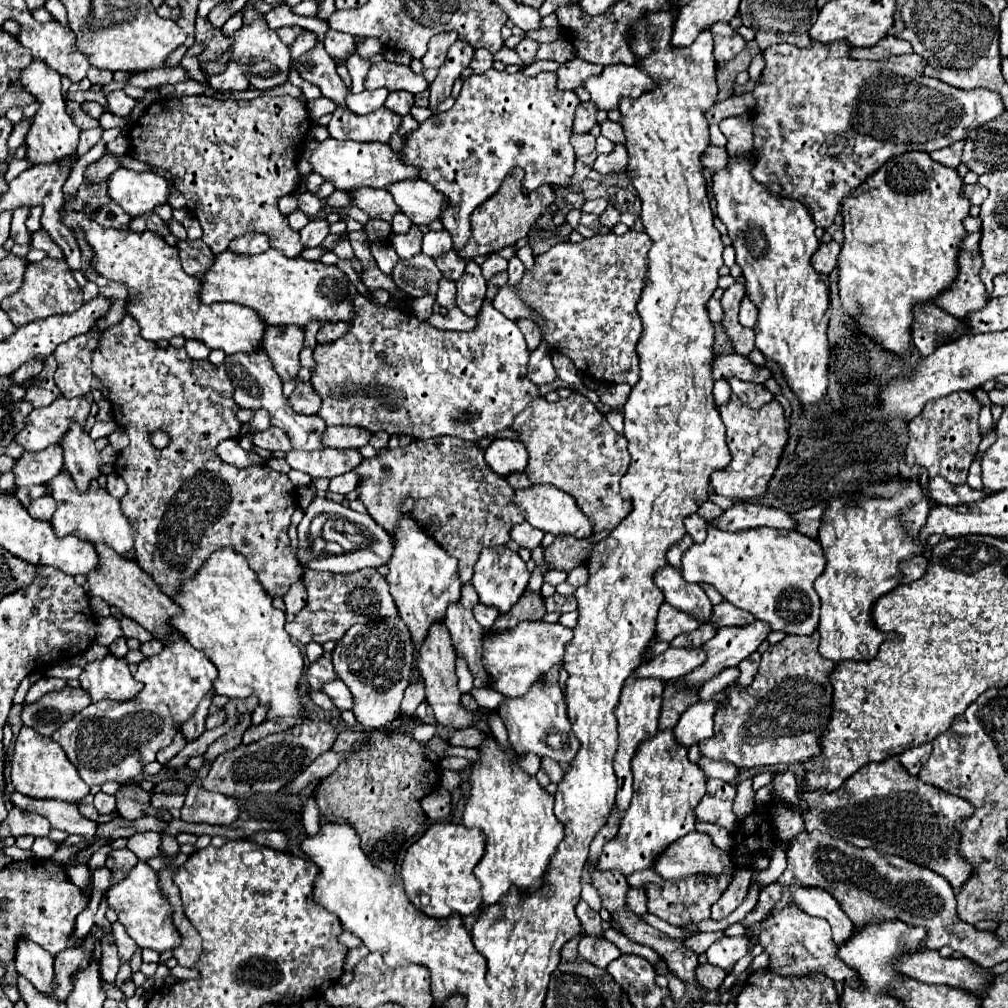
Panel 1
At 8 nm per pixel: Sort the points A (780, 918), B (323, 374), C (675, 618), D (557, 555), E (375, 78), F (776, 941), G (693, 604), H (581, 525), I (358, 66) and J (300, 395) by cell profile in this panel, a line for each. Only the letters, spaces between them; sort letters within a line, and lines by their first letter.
A F
B
C
D
E
G
H
I
J

